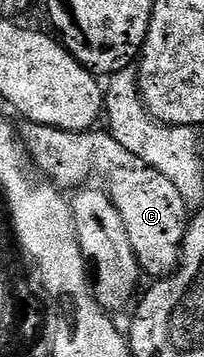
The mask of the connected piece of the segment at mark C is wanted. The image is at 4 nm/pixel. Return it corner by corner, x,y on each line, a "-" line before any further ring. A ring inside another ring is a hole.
30,125
27,130
27,133
26,130
24,133
24,140
29,160
33,164
35,161
38,164
37,172
47,181
54,182
59,189
73,190
83,183
89,182
86,180
93,173
98,177
107,177
110,180
110,185
108,184
110,198
114,200
124,219
124,231
128,231
132,251
138,260
138,268
145,276
147,273
150,279
161,279
178,268
178,260
182,258
182,240
188,224
188,210
180,191
176,191
176,187
172,187
171,181
164,179
164,175
160,175
160,171
148,167
148,163
144,163
144,159
140,159
136,155
132,155
132,151
120,147
120,143
116,143
116,139
108,131
69,133
47,125

